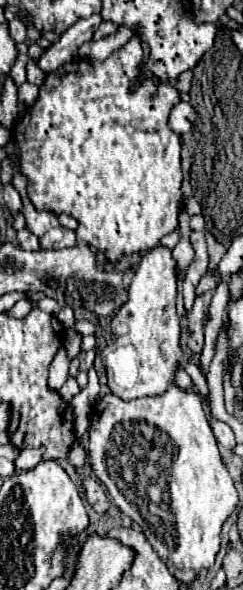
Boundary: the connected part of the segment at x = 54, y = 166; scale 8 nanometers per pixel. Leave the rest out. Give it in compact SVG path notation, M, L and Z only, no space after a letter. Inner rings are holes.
M132 37L122 49L116 49L104 61L72 59L70 63L62 65L54 73L48 73L44 83L40 85L40 95L38 95L36 103L26 111L24 119L16 125L18 137L22 137L22 141L16 141L20 147L20 171L28 177L28 195L30 195L32 205L38 211L52 211L54 215L60 215L60 213L72 215L78 221L76 237L80 241L84 241L86 245L94 247L96 251L100 251L106 257L106 261L110 261L110 263L118 261L124 255L154 249L164 235L172 233L178 227L178 203L180 203L180 195L182 195L180 185L184 179L184 171L180 165L180 137L168 127L168 115L178 101L180 101L180 95L172 83L160 83L160 81L144 75L142 47L140 47L138 37Z

